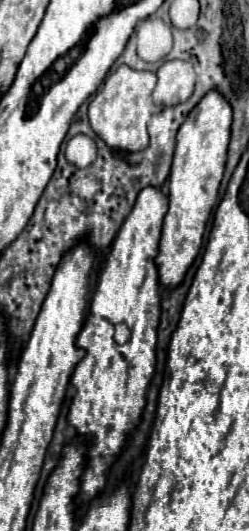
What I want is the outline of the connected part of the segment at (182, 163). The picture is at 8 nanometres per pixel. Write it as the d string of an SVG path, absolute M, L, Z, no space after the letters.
M209 91L199 105L189 113L187 121L177 133L177 149L169 173L169 211L163 221L161 247L155 259L159 269L159 283L173 291L185 279L185 273L193 265L203 245L203 233L211 209L217 201L219 183L223 179L227 145L231 135L231 109L225 97L217 91Z

